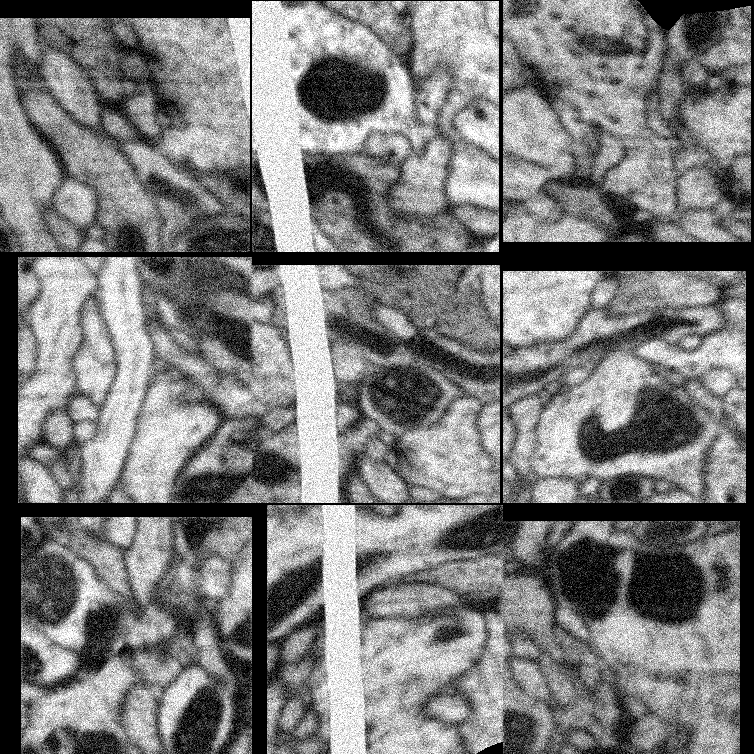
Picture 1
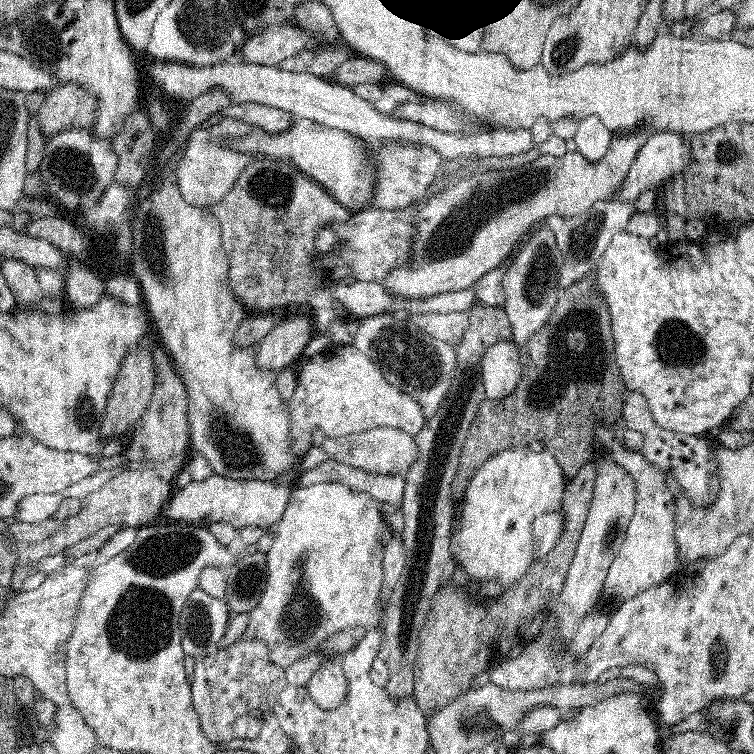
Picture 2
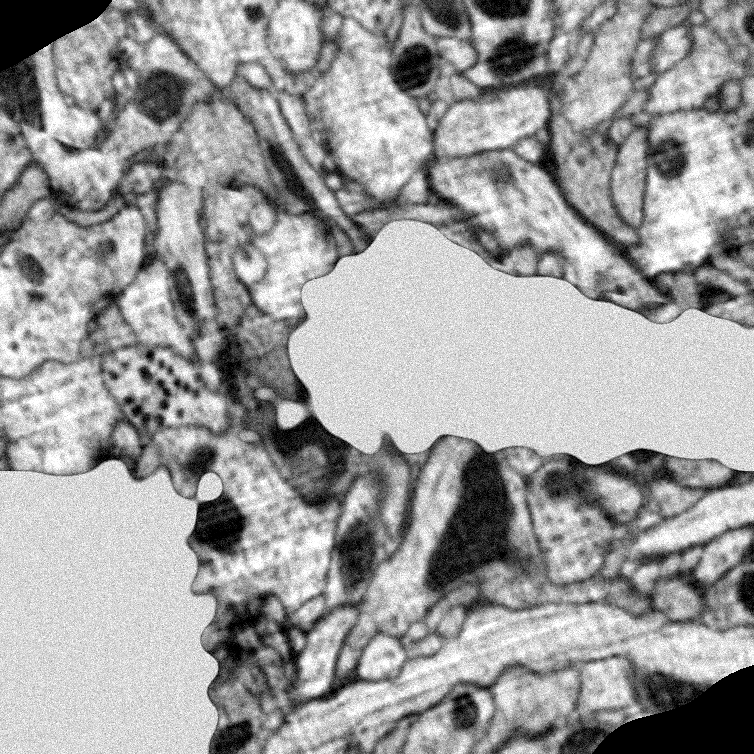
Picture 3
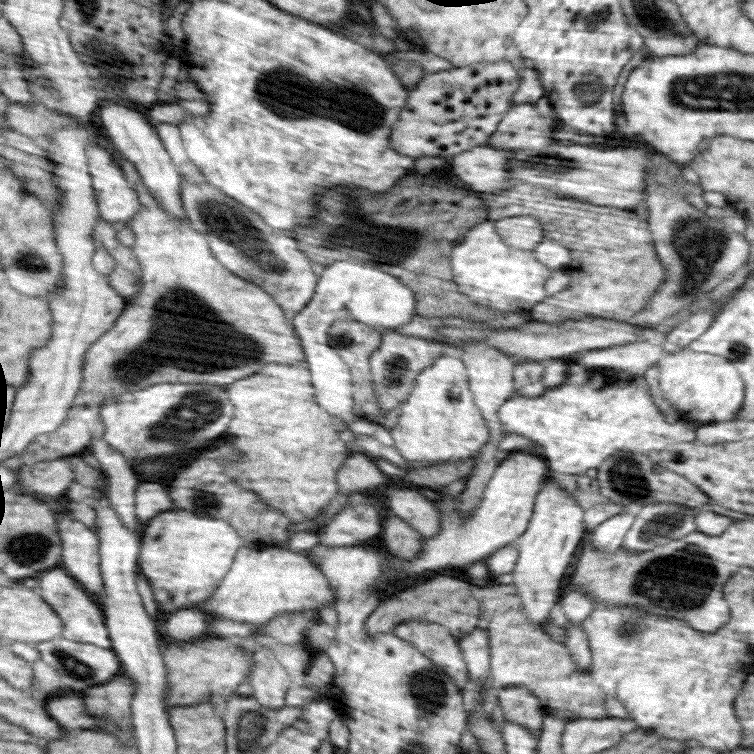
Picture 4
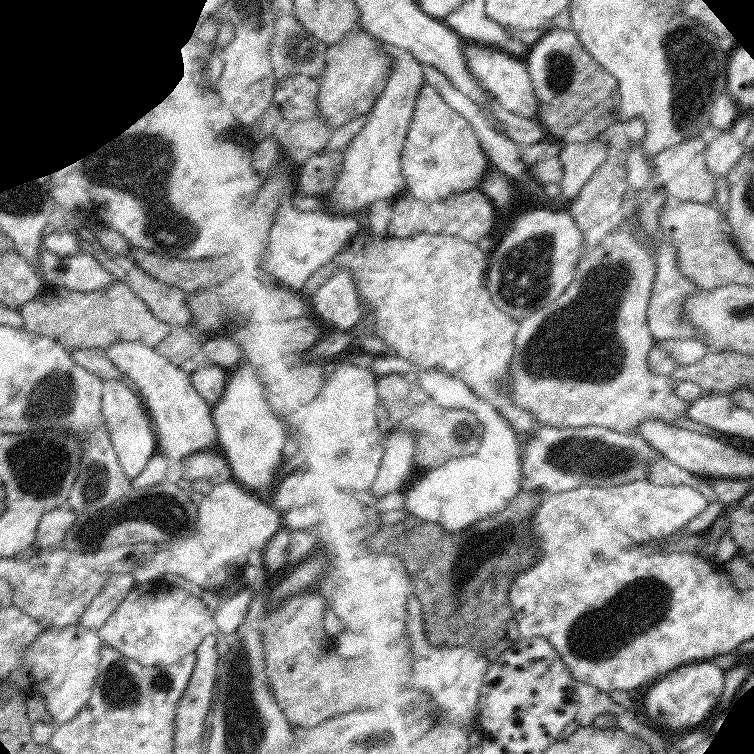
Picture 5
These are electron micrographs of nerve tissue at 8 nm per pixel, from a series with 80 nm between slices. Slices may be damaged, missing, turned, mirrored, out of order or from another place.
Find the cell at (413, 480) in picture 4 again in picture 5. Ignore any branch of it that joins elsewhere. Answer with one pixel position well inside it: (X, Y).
(308, 381)

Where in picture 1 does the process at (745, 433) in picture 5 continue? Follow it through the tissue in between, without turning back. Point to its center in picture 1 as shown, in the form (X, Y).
(76, 202)

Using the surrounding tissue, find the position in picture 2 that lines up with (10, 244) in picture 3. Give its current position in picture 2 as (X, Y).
(723, 691)

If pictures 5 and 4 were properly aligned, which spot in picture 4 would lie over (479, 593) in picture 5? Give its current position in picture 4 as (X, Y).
(417, 211)

